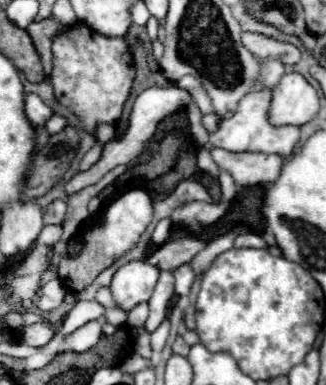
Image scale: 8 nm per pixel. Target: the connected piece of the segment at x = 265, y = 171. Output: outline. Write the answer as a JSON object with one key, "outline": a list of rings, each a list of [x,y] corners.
{"outline":[[[213,149],[211,151],[213,161],[219,165],[219,169],[225,169],[233,175],[233,179],[247,187],[247,185],[259,185],[259,183],[273,183],[285,159],[281,155],[267,155],[267,153],[231,153],[225,149]]]}

